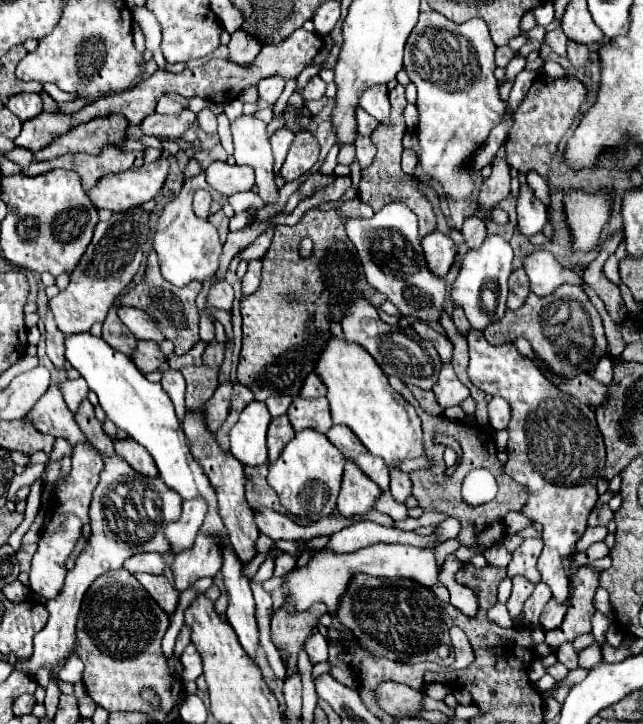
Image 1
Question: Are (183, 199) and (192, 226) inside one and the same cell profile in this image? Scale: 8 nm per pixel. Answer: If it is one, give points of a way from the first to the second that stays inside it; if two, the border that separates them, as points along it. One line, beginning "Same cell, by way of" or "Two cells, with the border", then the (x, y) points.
Same cell, by way of (188, 213)

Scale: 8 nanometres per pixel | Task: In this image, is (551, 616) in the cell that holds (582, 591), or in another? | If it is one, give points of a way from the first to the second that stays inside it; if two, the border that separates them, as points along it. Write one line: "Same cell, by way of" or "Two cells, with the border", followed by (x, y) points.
Two cells, with the border (546, 630), (551, 630), (561, 625), (563, 619), (565, 618), (565, 613), (567, 612), (568, 606), (570, 605), (570, 598)

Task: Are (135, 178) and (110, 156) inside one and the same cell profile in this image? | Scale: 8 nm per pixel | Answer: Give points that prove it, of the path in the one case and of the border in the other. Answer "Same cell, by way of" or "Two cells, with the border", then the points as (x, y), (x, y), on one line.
Two cells, with the border (88, 192), (99, 182), (99, 179), (127, 169), (139, 168), (144, 164)

